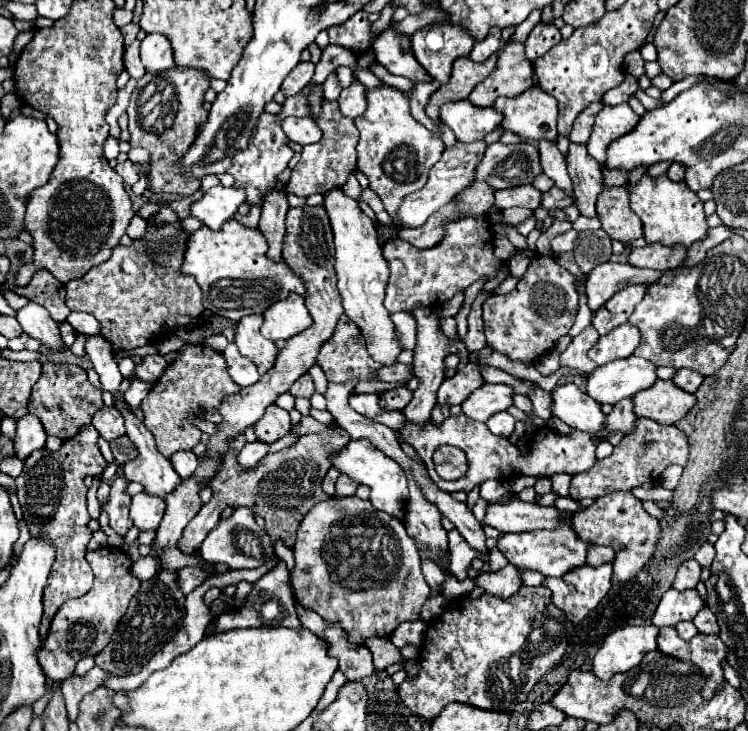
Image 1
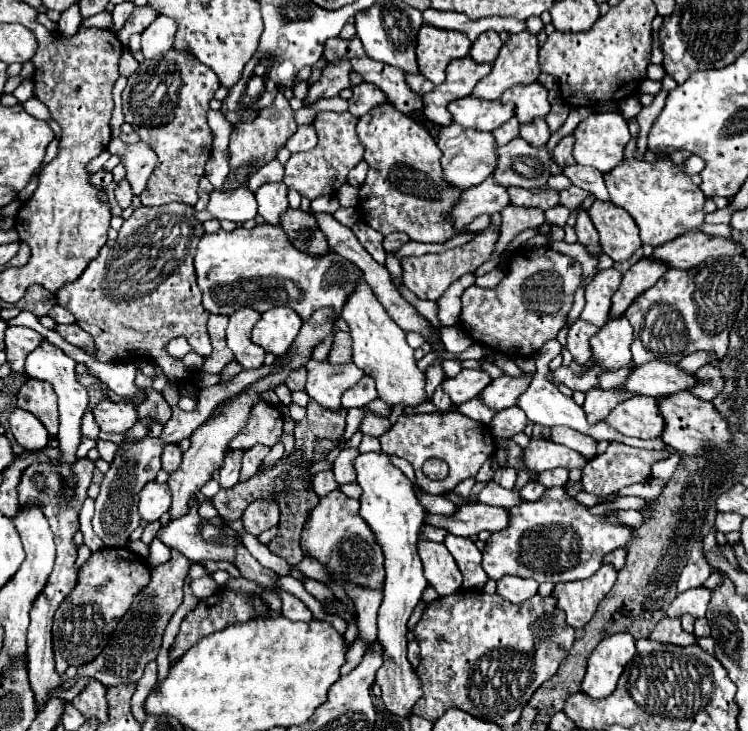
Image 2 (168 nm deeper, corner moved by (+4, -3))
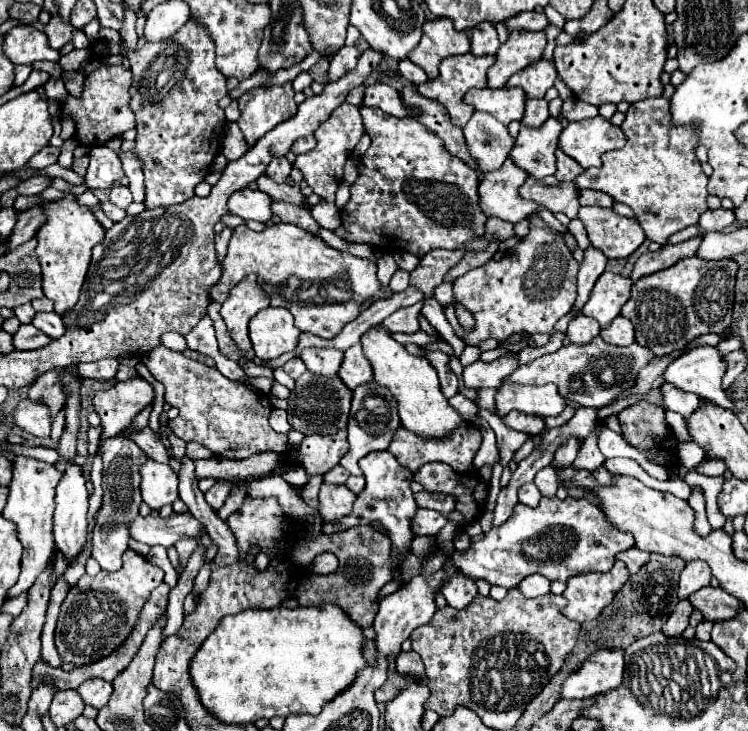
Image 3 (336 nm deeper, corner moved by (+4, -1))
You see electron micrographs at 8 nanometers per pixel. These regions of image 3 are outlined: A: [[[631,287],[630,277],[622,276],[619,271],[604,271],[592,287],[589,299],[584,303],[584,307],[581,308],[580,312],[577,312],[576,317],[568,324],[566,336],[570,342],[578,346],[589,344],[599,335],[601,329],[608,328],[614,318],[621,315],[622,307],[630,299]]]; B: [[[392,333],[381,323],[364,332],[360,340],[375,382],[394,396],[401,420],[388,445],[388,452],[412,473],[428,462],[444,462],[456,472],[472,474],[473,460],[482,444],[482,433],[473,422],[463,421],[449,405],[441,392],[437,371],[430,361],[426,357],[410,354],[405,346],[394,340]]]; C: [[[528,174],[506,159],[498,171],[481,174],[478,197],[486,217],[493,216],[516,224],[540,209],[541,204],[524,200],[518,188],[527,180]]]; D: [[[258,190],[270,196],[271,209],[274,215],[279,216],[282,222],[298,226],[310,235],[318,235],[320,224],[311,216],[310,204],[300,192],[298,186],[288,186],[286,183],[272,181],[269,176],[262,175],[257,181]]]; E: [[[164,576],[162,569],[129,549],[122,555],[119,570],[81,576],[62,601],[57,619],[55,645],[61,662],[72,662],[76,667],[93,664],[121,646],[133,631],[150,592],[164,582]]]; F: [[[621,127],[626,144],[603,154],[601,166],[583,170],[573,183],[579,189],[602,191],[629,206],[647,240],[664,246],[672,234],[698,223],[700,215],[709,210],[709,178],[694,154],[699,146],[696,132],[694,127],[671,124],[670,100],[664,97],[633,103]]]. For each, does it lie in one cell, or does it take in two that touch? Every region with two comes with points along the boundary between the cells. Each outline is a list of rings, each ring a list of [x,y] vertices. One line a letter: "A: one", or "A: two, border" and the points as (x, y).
A: two, border (580, 313), (593, 317), (601, 328)
B: two, border (462, 420), (448, 434), (437, 438), (427, 438), (400, 426)
C: one
D: two, border (273, 201), (283, 200), (309, 210)
E: one
F: one

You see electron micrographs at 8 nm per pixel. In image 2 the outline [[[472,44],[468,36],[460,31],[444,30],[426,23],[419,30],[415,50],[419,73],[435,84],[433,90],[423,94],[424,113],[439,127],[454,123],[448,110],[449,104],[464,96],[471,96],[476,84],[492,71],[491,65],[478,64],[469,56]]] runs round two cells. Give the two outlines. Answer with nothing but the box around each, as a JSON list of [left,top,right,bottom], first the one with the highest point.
[[415,23,472,85],[423,56,492,127]]

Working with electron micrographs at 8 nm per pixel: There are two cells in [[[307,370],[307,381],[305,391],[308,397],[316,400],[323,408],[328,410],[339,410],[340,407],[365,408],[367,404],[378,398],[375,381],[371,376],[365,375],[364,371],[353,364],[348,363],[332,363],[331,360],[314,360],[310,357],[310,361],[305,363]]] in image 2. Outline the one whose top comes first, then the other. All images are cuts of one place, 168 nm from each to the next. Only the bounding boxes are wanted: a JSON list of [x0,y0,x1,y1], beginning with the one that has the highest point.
[[305,360,365,410],[341,375,378,408]]

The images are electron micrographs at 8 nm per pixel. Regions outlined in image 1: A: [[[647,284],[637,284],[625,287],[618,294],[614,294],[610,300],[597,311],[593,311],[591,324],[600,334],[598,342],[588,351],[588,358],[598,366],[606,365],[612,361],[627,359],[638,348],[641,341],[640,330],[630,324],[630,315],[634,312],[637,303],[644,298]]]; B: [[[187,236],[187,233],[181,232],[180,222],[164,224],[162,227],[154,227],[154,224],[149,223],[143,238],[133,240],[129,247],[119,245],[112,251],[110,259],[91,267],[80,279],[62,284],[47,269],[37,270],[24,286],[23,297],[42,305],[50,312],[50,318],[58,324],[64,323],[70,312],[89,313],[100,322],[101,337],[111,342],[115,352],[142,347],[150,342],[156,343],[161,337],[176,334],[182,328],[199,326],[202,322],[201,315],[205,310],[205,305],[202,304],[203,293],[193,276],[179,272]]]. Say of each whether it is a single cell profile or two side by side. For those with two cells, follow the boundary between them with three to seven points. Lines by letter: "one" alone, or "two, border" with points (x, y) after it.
A: two, border (628, 322), (623, 322), (600, 336)
B: two, border (65, 284), (65, 303), (70, 311)

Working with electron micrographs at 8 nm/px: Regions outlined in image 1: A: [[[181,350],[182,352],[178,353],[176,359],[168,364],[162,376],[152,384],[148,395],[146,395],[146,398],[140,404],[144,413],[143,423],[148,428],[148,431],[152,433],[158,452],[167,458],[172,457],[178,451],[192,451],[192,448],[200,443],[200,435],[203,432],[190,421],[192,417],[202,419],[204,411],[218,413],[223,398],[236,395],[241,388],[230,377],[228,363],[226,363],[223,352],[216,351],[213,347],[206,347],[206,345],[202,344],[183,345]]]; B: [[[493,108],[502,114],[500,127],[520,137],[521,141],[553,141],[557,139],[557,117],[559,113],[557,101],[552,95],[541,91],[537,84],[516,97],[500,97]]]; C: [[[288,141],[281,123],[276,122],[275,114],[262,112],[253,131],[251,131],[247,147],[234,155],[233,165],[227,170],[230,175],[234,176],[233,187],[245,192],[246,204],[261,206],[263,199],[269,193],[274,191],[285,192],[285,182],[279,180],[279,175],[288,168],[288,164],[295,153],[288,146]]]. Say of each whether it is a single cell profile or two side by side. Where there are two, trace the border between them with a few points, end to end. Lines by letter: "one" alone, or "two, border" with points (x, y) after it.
A: one
B: one
C: one

